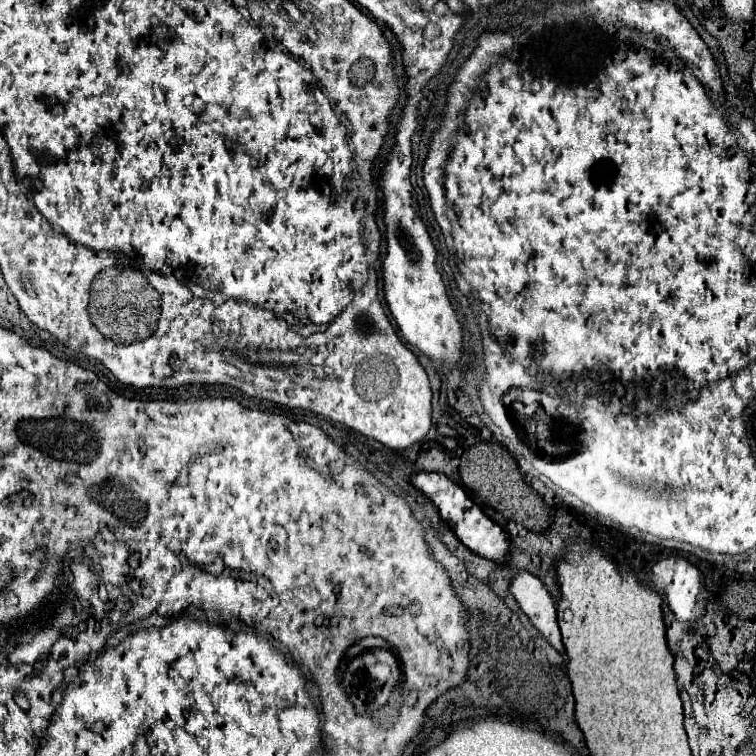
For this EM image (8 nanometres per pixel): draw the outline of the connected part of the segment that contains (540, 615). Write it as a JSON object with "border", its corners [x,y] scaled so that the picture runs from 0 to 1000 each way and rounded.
{"border":[[[688,755],[675,774],[675,782],[683,790],[688,806],[704,821],[704,827],[725,845],[725,851],[738,864],[746,866],[749,858],[743,853],[743,843],[735,821],[735,798],[725,784],[725,779],[720,776],[720,771],[709,761]]]}

